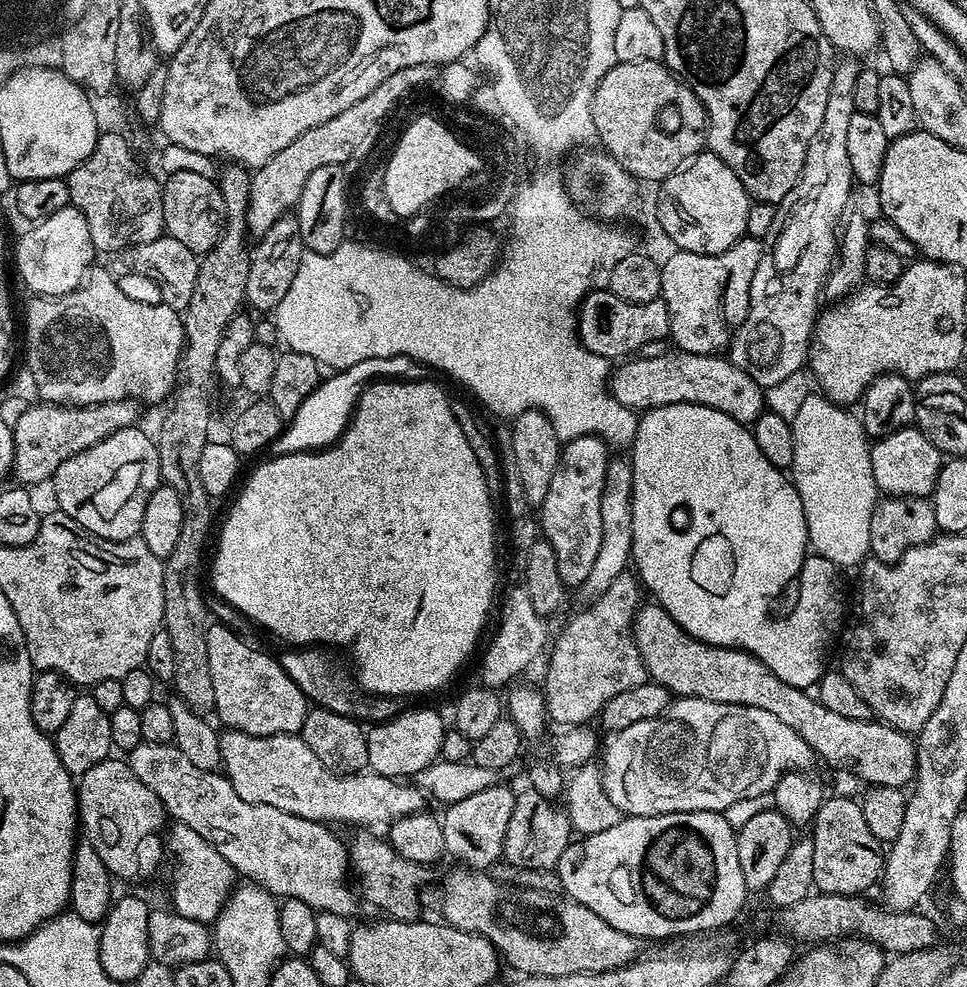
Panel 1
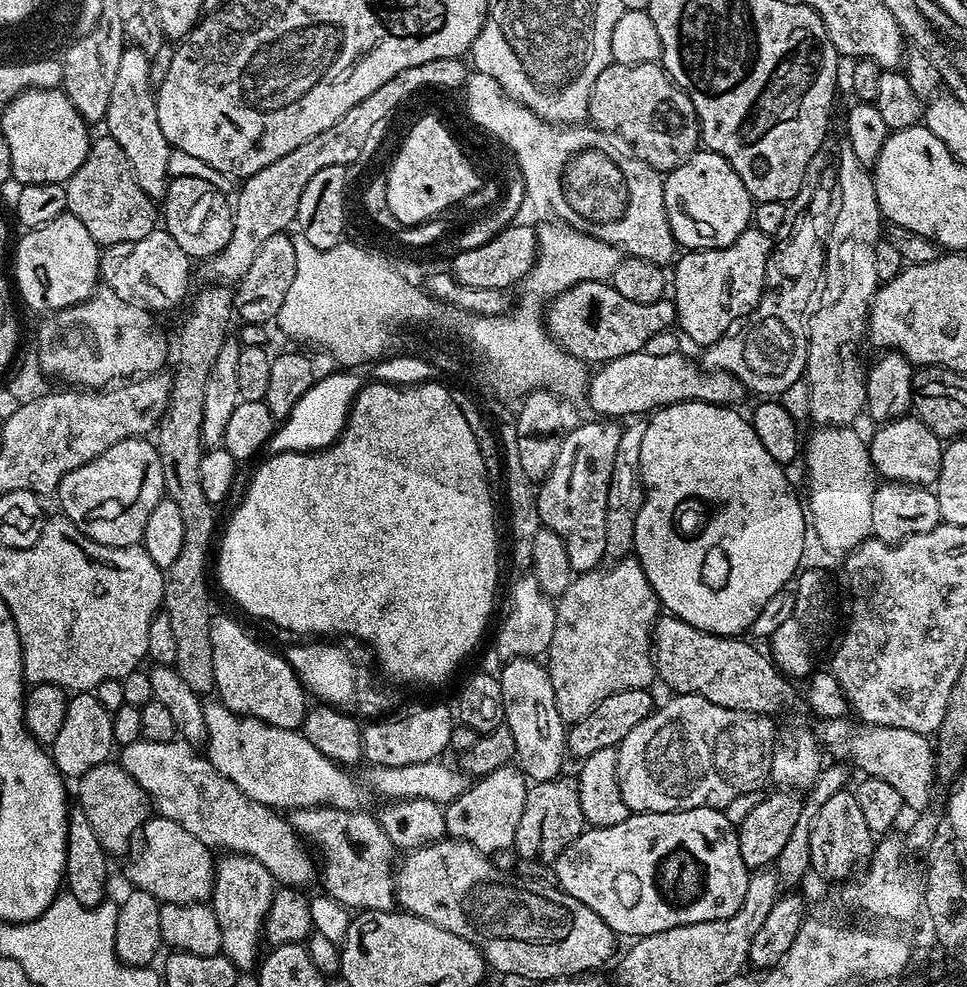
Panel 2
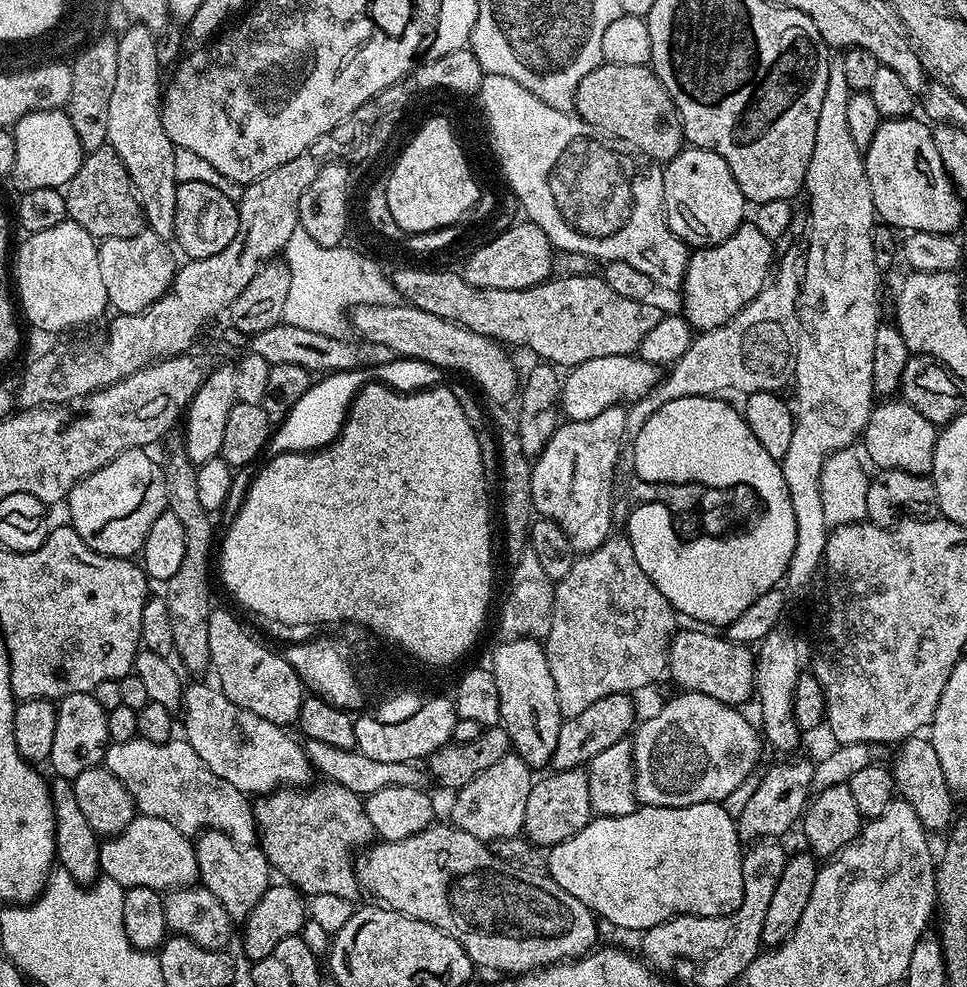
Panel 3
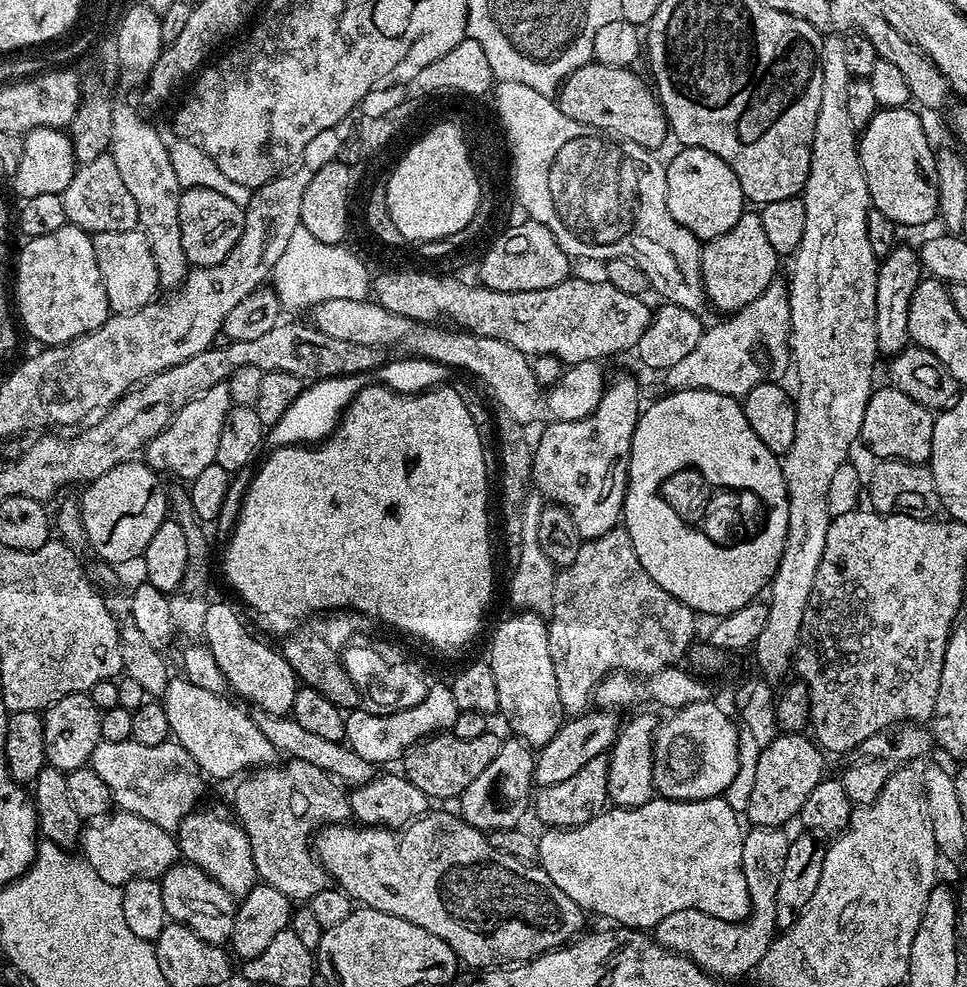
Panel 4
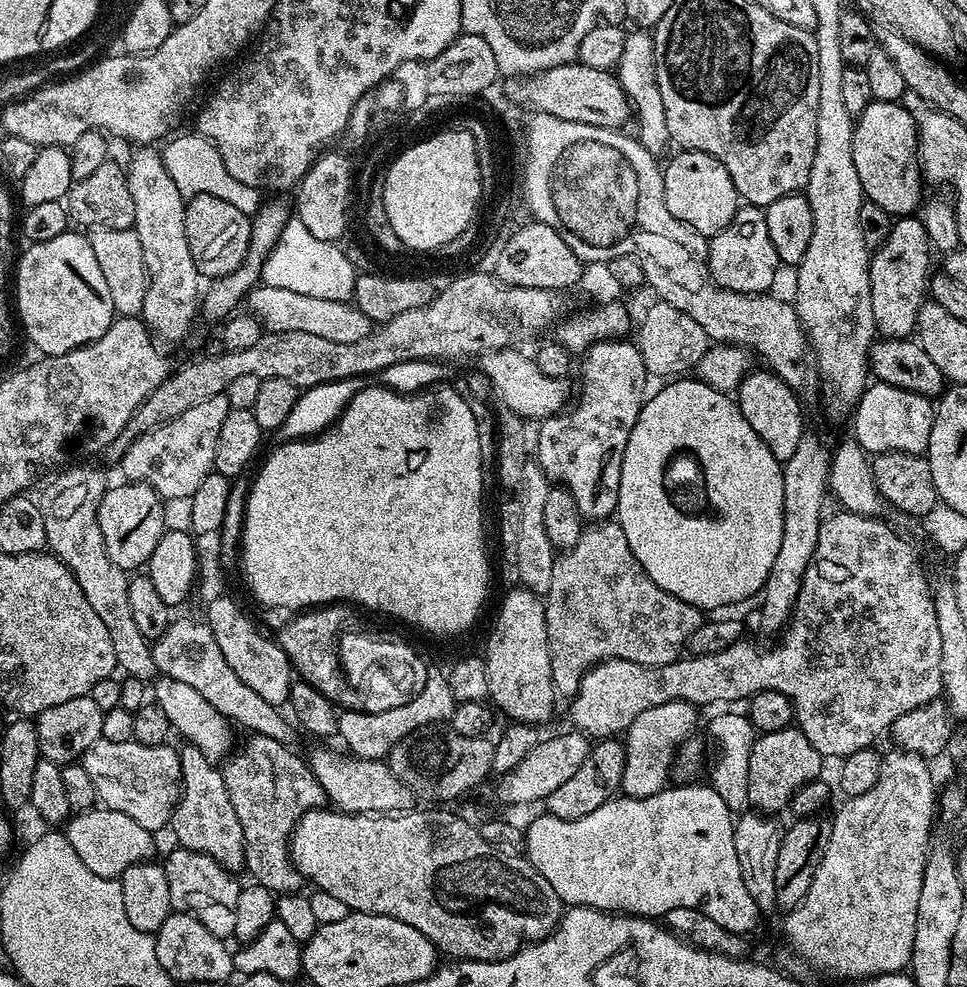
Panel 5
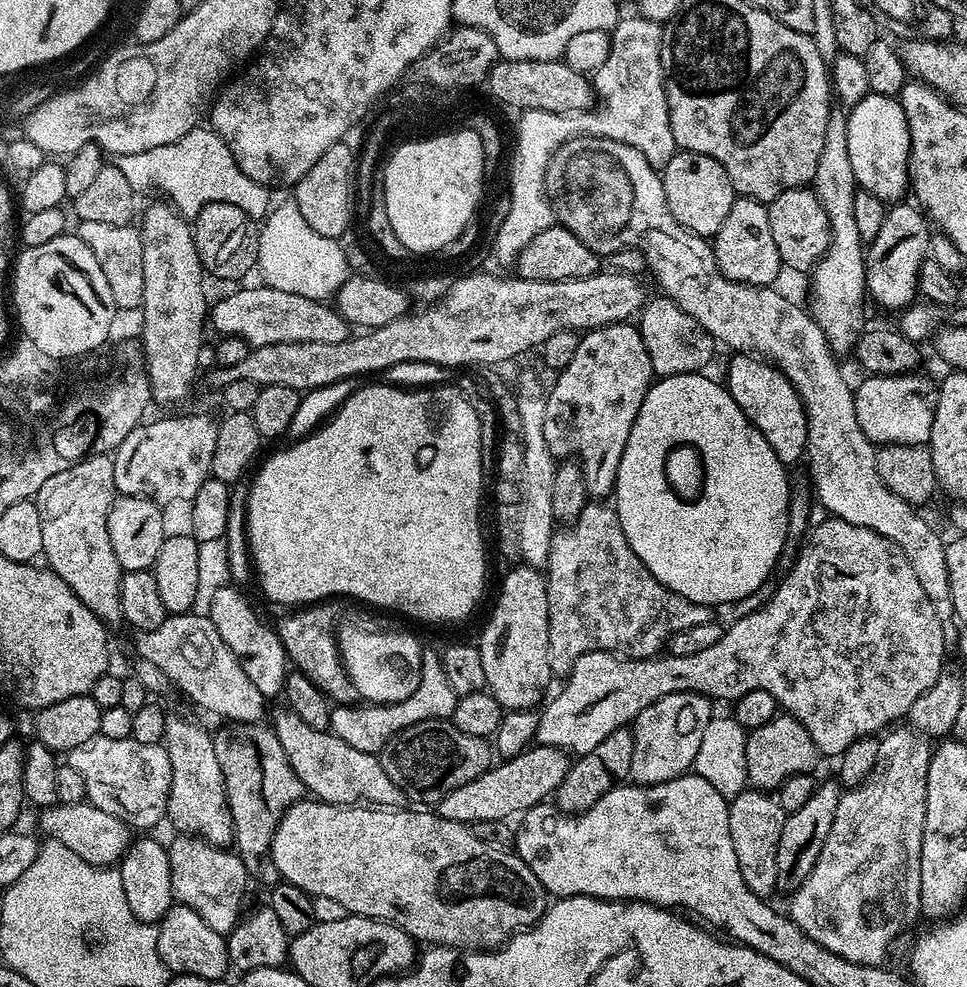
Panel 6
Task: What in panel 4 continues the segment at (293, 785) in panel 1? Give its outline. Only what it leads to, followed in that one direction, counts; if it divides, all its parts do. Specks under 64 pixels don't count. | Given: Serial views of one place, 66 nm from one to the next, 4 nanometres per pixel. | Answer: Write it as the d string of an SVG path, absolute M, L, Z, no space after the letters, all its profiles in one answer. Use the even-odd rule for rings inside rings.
M173 675L164 691L162 703L170 718L171 739L180 744L209 778L226 780L239 777L248 769L269 767L277 761L275 746L258 730L253 715L243 712L239 703L231 704L227 695L205 690L183 675Z

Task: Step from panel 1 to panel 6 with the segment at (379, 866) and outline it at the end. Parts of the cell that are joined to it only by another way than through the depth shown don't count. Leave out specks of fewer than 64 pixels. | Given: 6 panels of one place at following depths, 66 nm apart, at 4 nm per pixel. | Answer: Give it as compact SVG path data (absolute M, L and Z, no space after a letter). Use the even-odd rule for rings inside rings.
M225 723L224 728L215 729L212 741L214 754L218 754L218 766L222 766L222 778L226 798L230 806L230 814L234 818L234 851L242 858L249 877L253 881L261 880L265 886L271 886L280 880L278 870L272 861L272 835L276 833L278 822L283 818L284 811L299 800L305 799L304 783L294 774L286 752L282 750L282 742L278 742L275 732L267 723L234 724Z

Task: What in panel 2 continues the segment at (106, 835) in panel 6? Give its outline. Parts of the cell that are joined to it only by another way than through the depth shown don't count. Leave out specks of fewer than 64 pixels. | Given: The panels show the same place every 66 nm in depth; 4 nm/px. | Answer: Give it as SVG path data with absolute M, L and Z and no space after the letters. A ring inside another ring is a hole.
M159 814L149 818L140 829L138 843L128 858L124 876L132 883L131 887L150 894L161 904L199 904L212 895L213 849L170 818Z

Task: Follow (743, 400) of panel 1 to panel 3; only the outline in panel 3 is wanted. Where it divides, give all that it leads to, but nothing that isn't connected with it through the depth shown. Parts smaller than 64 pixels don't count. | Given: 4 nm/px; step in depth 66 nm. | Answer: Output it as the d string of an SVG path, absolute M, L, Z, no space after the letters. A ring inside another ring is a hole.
M636 354L614 358L590 358L590 362L577 364L569 372L572 373L568 377L563 377L559 398L559 411L569 421L598 418L602 410L610 410L642 399L662 377L661 369L657 365L640 359Z

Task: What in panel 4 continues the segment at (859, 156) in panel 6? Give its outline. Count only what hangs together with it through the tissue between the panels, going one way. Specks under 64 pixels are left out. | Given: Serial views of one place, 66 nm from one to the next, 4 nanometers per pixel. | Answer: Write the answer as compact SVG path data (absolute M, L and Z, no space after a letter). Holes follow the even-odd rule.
M911 107L881 108L859 133L860 161L866 174L868 199L875 211L886 214L898 226L928 224L937 219L936 157L924 133L921 113Z

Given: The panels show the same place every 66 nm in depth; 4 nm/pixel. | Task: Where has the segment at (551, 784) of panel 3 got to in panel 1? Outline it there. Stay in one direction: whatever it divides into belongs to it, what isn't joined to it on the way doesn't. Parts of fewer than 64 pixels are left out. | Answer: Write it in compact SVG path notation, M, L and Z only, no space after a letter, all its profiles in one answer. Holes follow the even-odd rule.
M531 786L525 787L525 792L517 791L515 795L513 814L510 817L510 824L506 826L503 863L526 870L555 870L562 854L574 839L574 833L568 823L567 811L559 803L550 801L542 794L538 794Z

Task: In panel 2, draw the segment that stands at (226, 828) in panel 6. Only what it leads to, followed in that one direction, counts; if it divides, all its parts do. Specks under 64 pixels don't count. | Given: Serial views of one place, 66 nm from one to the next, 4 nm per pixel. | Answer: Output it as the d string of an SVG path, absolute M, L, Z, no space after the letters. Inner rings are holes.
M224 854L221 857L214 864L210 897L210 906L222 932L220 950L226 958L230 958L236 969L255 969L262 952L262 929L267 911L270 910L274 881L270 870L266 870L266 866L254 858L235 854Z

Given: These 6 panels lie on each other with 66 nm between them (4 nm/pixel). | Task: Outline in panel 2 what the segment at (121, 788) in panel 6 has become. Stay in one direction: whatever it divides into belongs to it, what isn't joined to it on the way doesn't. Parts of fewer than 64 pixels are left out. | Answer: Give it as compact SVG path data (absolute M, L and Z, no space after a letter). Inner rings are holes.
M177 738L170 742L150 742L138 739L119 749L120 767L138 782L157 813L190 830L213 850L249 856L270 870L277 885L307 889L318 868L308 857L309 849L298 839L291 823L277 809L252 801L226 777L218 772L193 745Z

